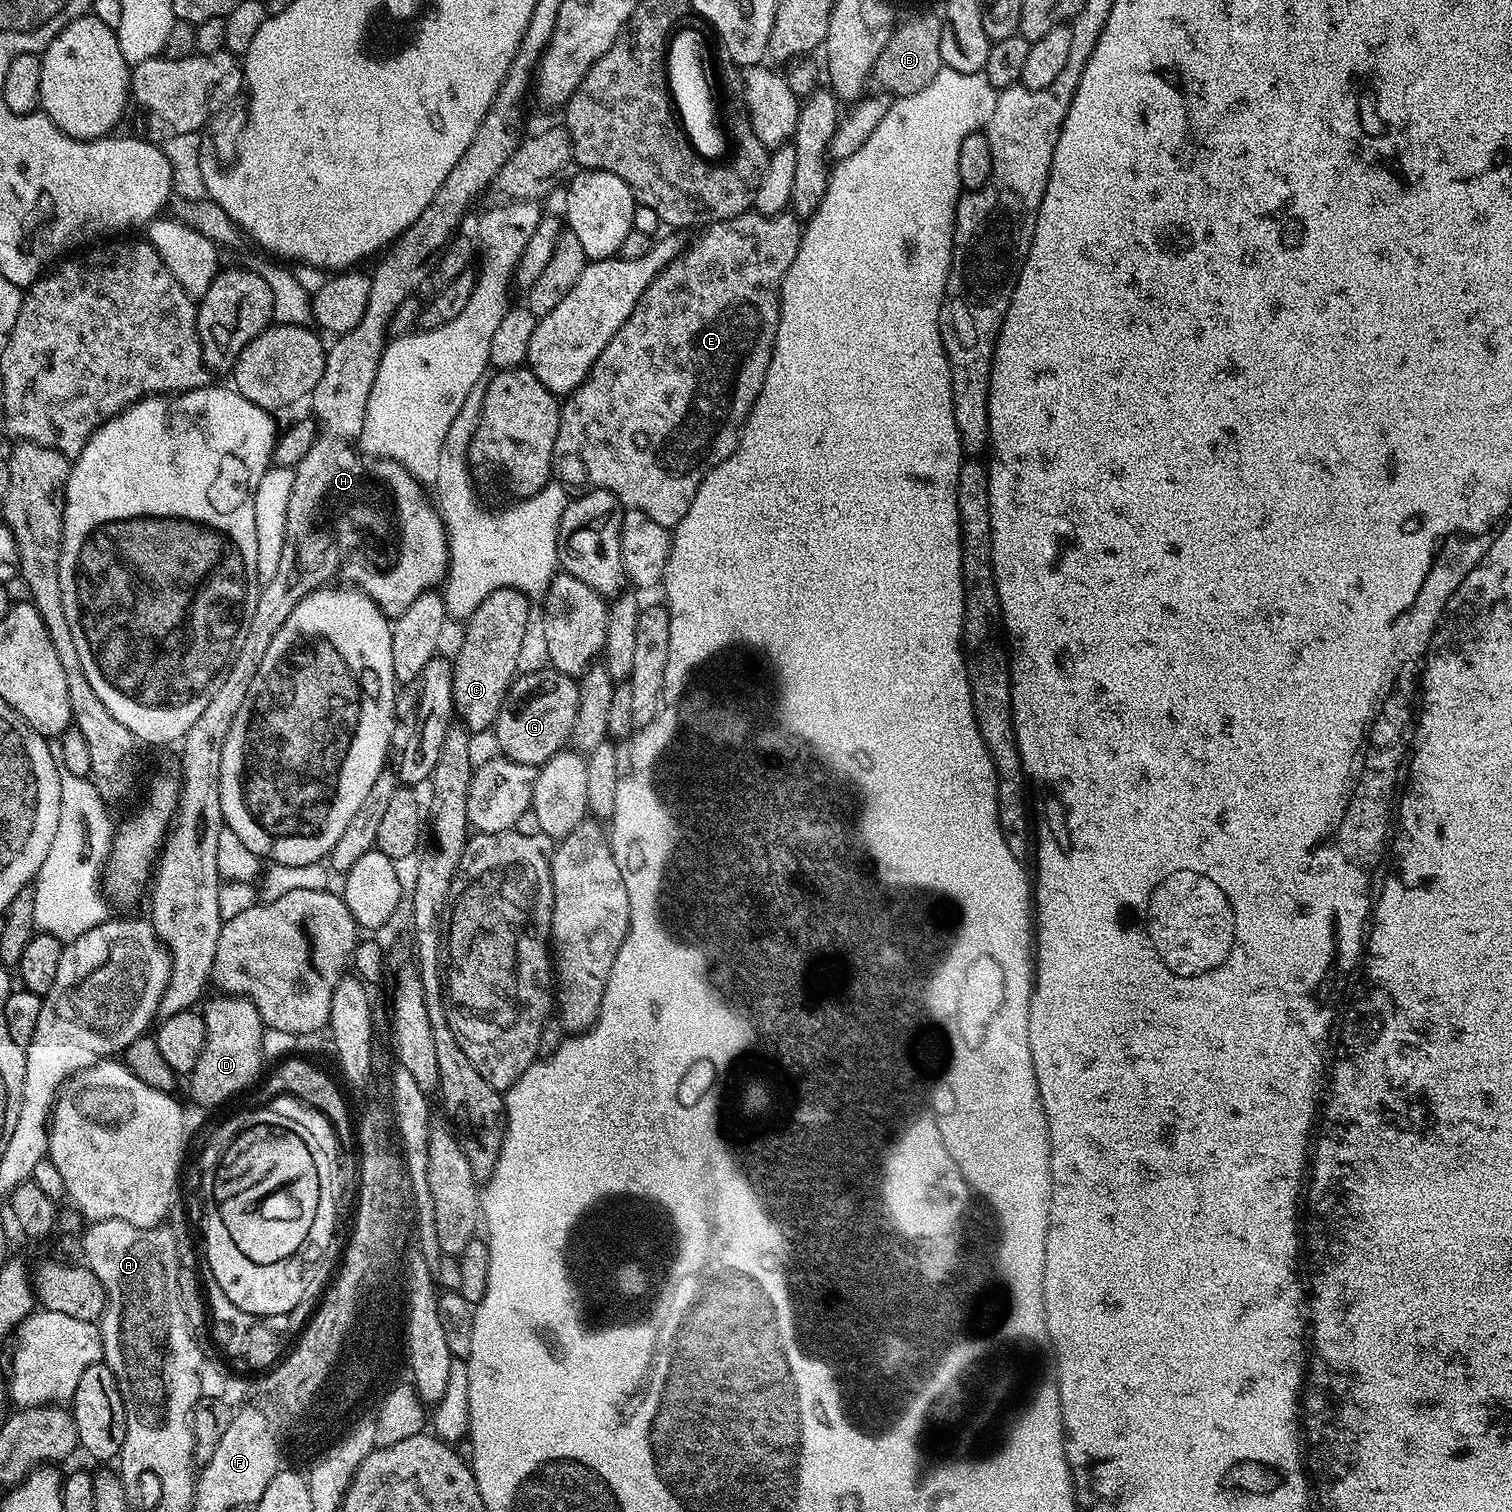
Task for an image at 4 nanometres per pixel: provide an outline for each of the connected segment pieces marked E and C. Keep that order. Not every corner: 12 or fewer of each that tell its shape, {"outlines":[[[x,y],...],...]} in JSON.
{"outlines":[[[791,211],[707,225],[563,401],[560,484],[669,530],[766,382]],[[494,590],[463,625],[454,706],[493,727],[518,676],[529,597]]]}

